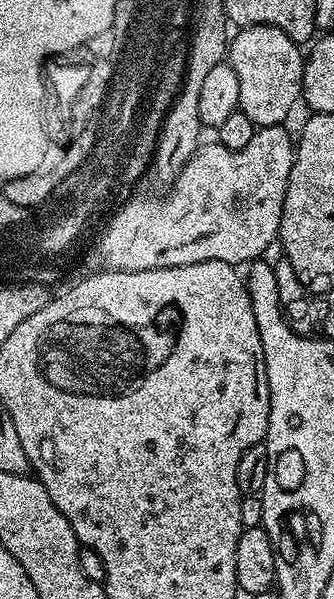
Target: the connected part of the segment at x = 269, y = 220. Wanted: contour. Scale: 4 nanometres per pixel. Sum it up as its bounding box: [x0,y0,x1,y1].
[97,125,295,270]

